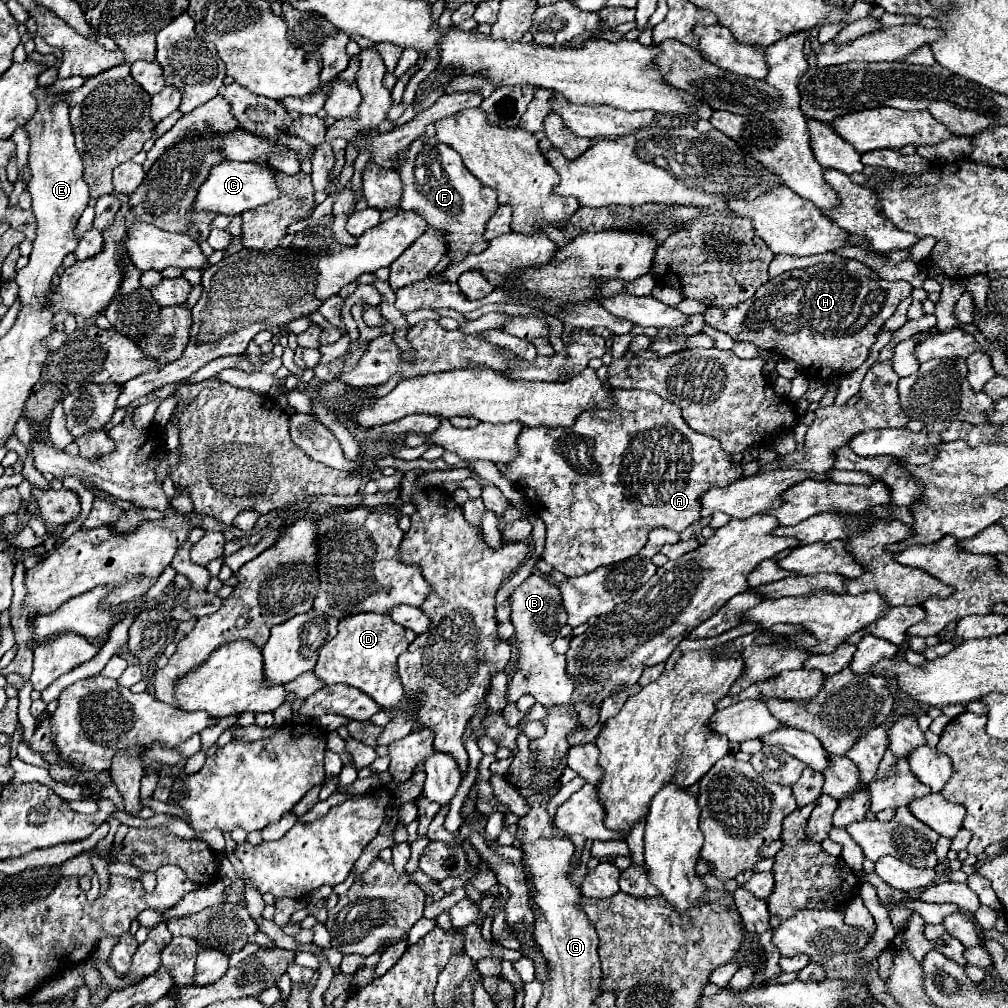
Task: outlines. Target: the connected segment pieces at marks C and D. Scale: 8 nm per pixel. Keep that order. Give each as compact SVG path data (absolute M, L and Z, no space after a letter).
M222 162L212 168L208 180L200 186L196 196L196 210L210 210L216 214L236 216L262 204L268 204L278 196L280 184L276 184L276 170L272 166L256 162Z
M362 612L340 620L338 634L320 648L320 656L312 672L324 686L338 682L354 686L380 704L380 708L394 710L404 700L404 686L396 672L396 660L406 650L408 640L404 638L404 628L400 628L400 624L386 614Z

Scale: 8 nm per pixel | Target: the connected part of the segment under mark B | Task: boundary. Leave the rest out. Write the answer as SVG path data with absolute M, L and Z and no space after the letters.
M530 574L512 594L510 594L510 616L516 628L516 644L518 644L518 672L508 684L508 702L516 702L522 694L532 694L536 702L546 708L562 706L572 708L572 692L574 684L568 680L566 672L566 656L556 654L550 644L554 642L558 630L566 624L564 606L560 604L560 590L556 584L544 580L538 574Z

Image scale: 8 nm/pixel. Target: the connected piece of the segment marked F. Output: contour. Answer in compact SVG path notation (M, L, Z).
M418 136L404 158L404 164L398 168L400 178L404 180L404 196L402 210L420 212L424 220L440 230L450 230L448 248L454 252L452 260L460 260L468 252L482 252L486 248L486 240L482 238L484 224L488 216L498 208L496 192L492 188L484 188L466 168L462 156L448 148L448 144L440 144L434 136Z

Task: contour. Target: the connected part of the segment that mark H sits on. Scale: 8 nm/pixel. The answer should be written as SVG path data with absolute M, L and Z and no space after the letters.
M858 260L816 264L800 270L788 270L776 278L770 278L756 290L752 298L734 308L722 310L710 306L704 312L704 320L708 326L730 334L736 342L752 342L758 348L780 352L812 374L852 374L868 358L868 352L884 322L894 314L896 306L910 296L910 292L912 286L908 282L882 280L874 270Z

